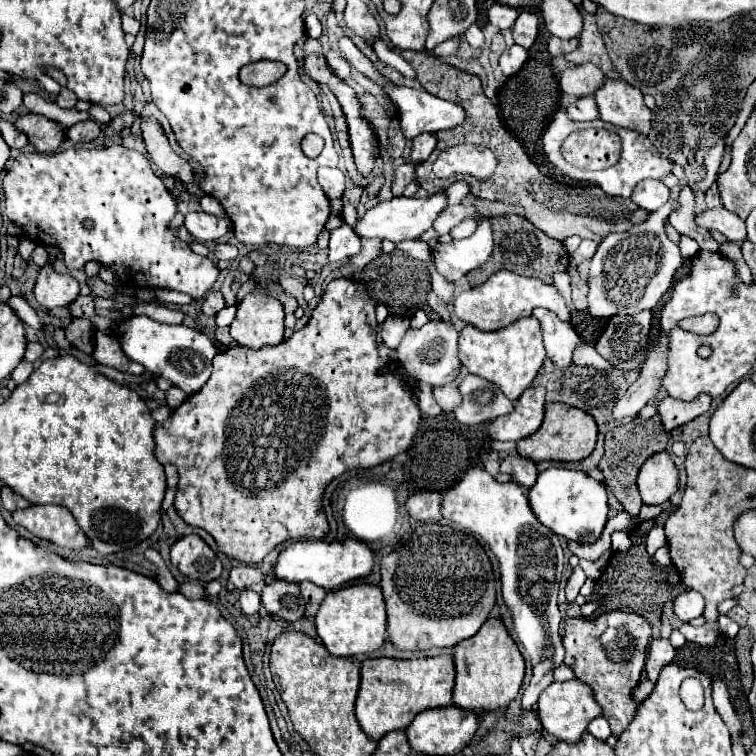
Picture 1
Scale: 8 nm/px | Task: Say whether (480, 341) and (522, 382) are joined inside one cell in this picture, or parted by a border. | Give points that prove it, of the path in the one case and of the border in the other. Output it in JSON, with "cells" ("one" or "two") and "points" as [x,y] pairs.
{"cells":"one","points":[[514,345]]}

